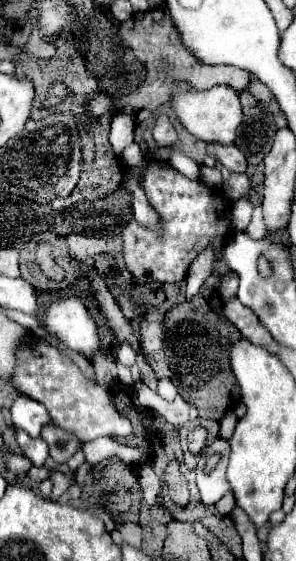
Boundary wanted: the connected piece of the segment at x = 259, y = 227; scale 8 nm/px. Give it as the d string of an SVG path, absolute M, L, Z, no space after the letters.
M256 206L256 208L254 208L254 216L252 216L252 222L250 222L250 226L246 228L246 232L248 232L252 238L262 238L262 236L266 234L266 224L264 224L262 206Z

